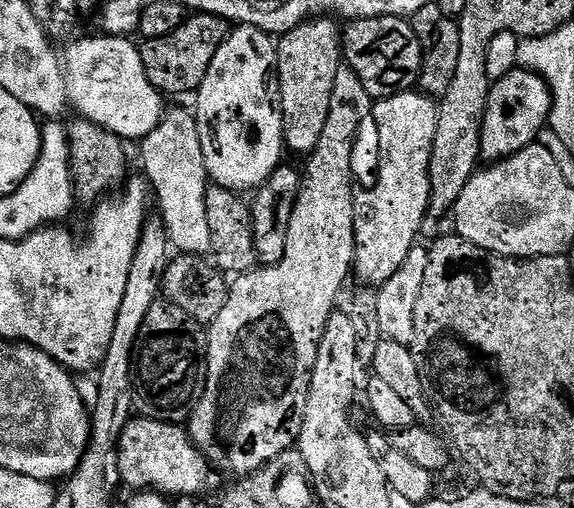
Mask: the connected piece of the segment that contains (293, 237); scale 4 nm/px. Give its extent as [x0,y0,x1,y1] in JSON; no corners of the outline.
[186,66,373,478]

